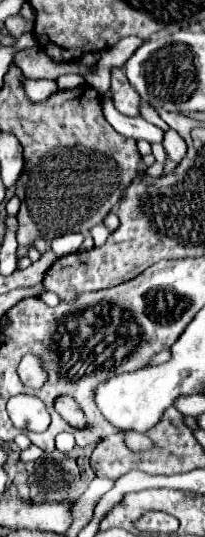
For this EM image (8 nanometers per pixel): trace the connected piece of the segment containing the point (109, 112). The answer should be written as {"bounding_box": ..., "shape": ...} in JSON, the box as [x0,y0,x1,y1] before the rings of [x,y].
{"bounding_box":[101,97,163,143],"shape":[[[109,97],[101,99],[101,111],[105,115],[105,121],[121,135],[131,137],[131,139],[145,139],[149,143],[159,143],[163,139],[163,131],[157,129],[155,125],[149,125],[145,119],[141,117],[127,117],[123,113],[119,113],[113,107],[113,101]]]}

